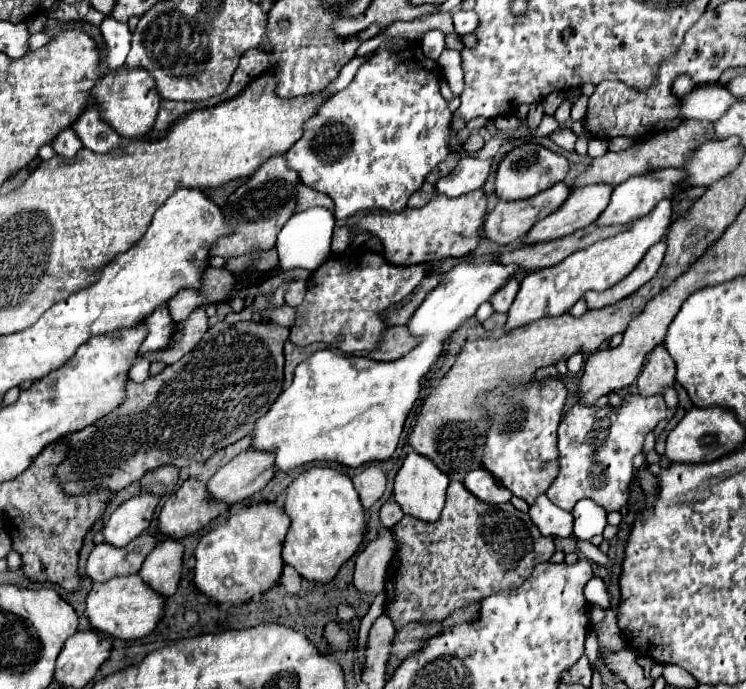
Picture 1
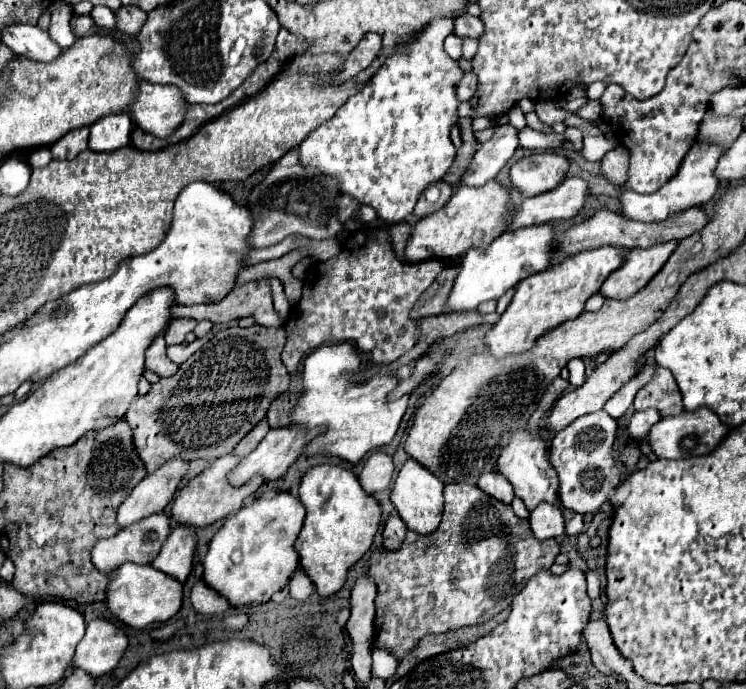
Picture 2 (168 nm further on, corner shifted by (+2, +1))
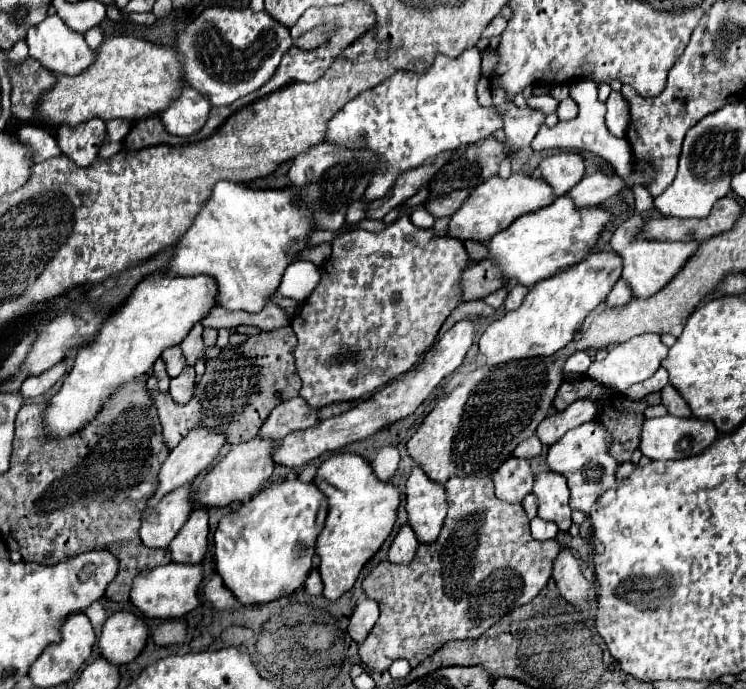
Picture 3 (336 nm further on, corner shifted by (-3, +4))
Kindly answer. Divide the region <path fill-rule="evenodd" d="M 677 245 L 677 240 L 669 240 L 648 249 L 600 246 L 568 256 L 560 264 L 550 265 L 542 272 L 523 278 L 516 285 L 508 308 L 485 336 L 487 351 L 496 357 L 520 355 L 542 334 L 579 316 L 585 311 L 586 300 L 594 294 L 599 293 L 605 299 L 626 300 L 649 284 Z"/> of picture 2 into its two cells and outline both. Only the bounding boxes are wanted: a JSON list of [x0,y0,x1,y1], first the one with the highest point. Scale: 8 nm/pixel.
[[599,240,678,300],[485,246,629,357]]

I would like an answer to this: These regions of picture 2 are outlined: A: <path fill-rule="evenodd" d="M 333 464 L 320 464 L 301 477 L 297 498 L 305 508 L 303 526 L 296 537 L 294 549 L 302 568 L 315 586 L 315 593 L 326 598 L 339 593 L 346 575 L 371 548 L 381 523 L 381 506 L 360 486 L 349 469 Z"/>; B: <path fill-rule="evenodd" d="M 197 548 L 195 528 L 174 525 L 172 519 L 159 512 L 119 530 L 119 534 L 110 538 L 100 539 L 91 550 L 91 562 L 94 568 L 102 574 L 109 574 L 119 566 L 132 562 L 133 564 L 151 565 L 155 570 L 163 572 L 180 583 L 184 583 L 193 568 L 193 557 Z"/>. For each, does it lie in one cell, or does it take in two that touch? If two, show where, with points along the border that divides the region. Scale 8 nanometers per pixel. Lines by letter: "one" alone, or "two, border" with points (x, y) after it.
A: one
B: two, border (172, 525), (169, 534), (163, 541), (151, 564)

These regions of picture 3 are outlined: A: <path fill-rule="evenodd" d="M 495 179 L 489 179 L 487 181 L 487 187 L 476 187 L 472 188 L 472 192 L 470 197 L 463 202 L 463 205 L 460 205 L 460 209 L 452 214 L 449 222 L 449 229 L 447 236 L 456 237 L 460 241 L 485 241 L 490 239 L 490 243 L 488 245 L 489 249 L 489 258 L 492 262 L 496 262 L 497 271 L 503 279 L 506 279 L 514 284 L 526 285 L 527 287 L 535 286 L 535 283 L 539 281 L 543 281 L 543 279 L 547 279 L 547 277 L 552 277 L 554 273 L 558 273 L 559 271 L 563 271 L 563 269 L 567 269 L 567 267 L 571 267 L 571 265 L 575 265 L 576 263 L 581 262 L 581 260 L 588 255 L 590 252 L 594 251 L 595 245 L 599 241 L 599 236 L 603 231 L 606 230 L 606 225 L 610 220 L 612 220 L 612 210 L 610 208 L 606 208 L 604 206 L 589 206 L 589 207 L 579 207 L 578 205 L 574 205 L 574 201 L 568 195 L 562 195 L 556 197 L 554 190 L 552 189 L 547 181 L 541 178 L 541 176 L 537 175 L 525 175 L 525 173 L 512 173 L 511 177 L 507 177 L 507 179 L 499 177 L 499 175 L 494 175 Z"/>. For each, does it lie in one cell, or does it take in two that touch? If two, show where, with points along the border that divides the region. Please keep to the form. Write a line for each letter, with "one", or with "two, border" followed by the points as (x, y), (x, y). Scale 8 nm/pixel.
A: two, border (556, 197), (546, 206), (518, 216), (508, 226), (489, 238)

